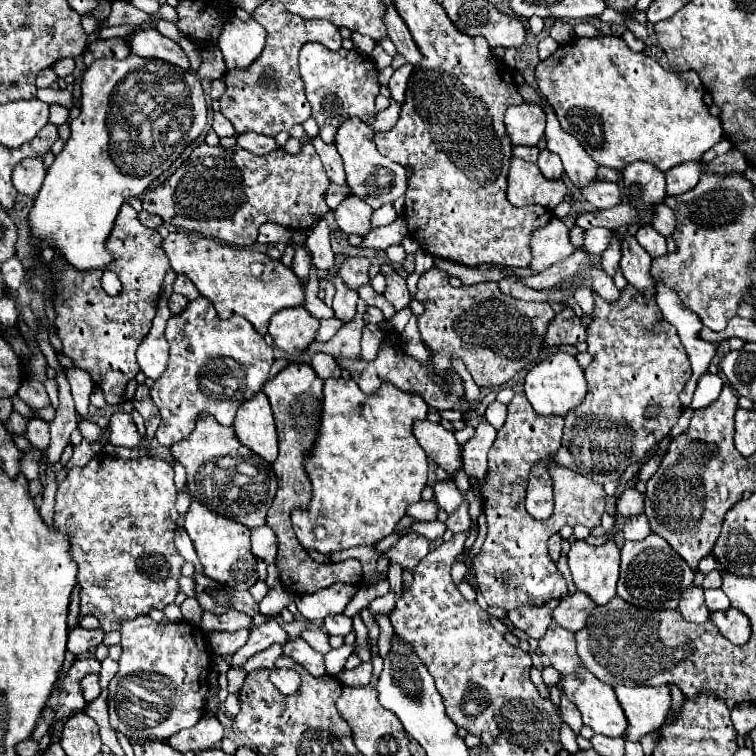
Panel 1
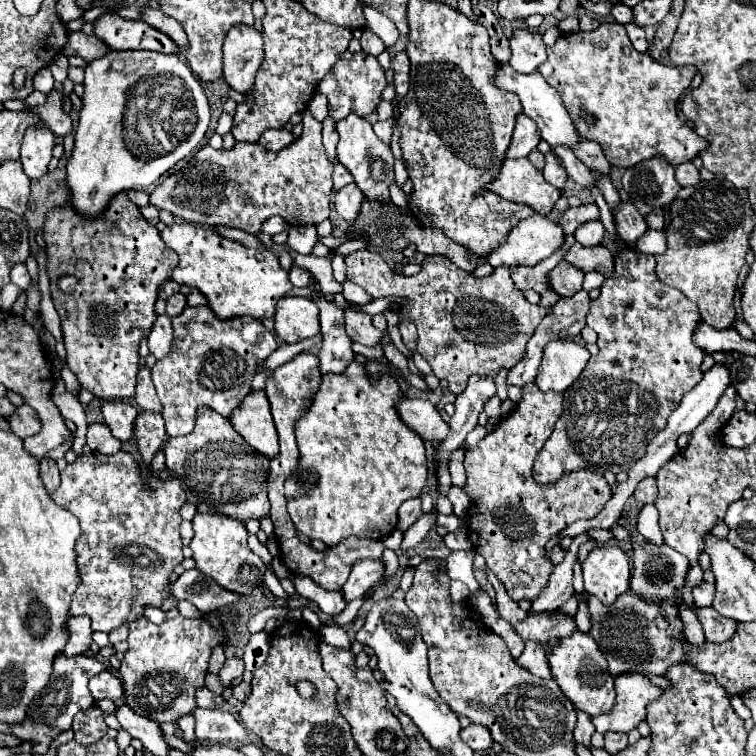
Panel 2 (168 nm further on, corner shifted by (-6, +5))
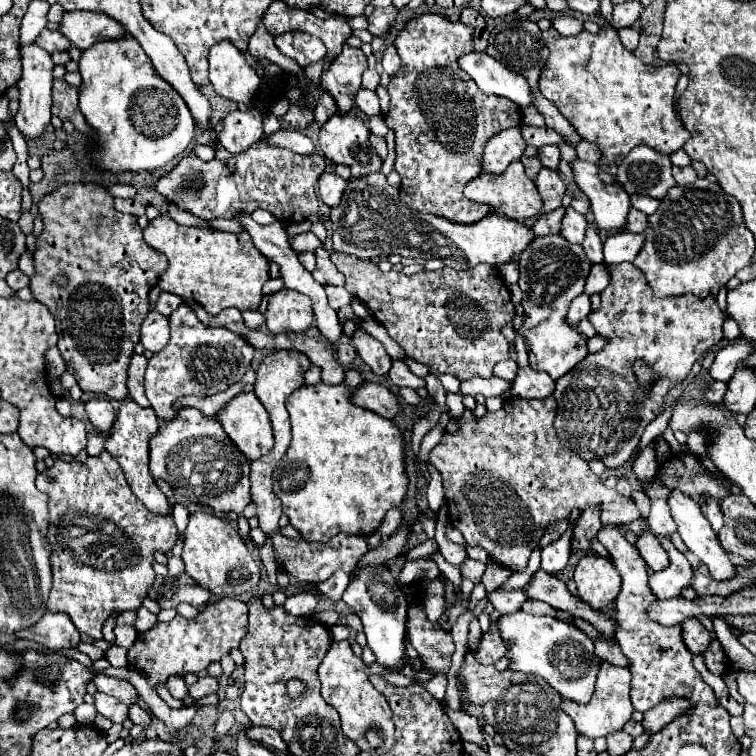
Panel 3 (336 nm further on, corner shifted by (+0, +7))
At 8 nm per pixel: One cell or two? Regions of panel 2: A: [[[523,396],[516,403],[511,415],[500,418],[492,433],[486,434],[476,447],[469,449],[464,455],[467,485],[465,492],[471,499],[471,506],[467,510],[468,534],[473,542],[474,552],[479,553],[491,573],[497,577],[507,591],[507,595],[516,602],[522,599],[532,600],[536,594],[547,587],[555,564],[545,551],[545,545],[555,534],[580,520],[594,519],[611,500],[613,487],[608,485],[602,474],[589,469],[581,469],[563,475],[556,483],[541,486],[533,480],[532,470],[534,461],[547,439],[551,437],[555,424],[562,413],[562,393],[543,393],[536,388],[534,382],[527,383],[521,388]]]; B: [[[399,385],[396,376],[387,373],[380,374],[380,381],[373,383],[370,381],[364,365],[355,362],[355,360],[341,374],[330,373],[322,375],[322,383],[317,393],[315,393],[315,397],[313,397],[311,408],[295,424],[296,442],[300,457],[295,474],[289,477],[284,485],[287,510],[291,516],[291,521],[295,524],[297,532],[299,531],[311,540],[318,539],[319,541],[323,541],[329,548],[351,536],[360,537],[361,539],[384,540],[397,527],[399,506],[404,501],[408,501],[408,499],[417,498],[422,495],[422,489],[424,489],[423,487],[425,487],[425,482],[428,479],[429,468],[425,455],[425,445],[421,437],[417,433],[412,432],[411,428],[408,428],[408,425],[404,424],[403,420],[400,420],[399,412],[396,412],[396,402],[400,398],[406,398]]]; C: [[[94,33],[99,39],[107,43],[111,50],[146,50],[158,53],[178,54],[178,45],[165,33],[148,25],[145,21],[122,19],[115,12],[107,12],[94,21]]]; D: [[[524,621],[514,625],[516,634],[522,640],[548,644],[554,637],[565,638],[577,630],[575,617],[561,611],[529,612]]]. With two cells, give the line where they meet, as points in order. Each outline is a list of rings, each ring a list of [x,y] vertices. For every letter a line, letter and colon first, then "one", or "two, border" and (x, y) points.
A: one
B: one
C: one
D: one

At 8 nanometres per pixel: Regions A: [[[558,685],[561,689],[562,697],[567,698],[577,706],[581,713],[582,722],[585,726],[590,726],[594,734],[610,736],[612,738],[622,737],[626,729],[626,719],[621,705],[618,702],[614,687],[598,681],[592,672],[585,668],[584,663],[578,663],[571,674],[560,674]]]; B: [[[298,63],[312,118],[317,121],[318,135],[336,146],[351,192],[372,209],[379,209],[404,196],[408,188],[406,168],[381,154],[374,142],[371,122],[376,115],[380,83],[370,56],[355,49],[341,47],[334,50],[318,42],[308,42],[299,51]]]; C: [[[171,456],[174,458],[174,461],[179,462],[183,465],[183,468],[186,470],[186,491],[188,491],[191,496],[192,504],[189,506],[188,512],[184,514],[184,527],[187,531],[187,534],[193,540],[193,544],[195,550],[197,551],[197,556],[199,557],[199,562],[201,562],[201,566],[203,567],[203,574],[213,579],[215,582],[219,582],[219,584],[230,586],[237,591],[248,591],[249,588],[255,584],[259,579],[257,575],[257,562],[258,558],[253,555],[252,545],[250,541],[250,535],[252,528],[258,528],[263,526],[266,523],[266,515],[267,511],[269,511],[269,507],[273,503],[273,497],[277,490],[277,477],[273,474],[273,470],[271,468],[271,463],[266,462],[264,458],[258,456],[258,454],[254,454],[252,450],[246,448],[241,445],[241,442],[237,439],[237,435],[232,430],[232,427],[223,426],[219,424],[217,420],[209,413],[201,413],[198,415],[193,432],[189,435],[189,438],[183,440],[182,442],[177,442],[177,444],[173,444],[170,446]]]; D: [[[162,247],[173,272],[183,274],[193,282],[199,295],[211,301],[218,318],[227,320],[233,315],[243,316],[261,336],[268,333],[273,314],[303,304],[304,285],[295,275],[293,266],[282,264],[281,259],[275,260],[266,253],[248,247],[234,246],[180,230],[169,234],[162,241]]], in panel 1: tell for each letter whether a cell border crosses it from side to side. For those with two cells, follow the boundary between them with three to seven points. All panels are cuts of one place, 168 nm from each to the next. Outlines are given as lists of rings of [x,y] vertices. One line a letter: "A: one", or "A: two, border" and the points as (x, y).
A: one
B: two, border (370, 123), (359, 117), (348, 117), (334, 133), (334, 142)
C: two, border (192, 501), (198, 501), (215, 513), (232, 518), (249, 529)
D: one

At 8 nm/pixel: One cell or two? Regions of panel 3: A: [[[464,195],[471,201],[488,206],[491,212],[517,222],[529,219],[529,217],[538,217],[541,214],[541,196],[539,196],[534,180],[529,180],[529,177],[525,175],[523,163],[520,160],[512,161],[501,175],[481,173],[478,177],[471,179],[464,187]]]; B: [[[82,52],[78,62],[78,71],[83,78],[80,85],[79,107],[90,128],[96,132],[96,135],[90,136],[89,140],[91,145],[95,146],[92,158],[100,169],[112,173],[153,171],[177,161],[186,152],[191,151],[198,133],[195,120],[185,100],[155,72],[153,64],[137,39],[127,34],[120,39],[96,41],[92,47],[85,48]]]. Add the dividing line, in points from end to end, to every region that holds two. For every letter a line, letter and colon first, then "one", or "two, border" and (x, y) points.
A: one
B: one

